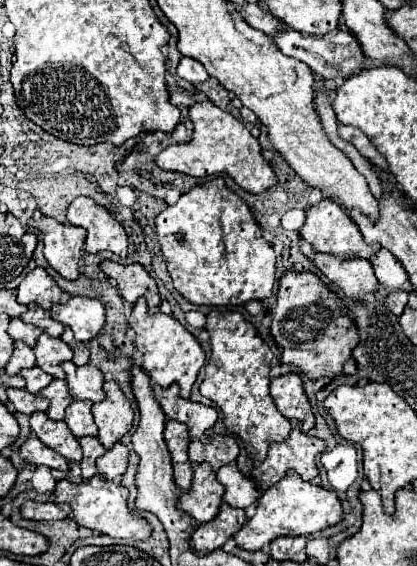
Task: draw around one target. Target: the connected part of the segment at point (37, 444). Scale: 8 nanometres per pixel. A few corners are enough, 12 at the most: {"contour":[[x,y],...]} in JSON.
{"contour":[[35,435],[21,447],[21,457],[39,467],[69,471],[69,463]]}

